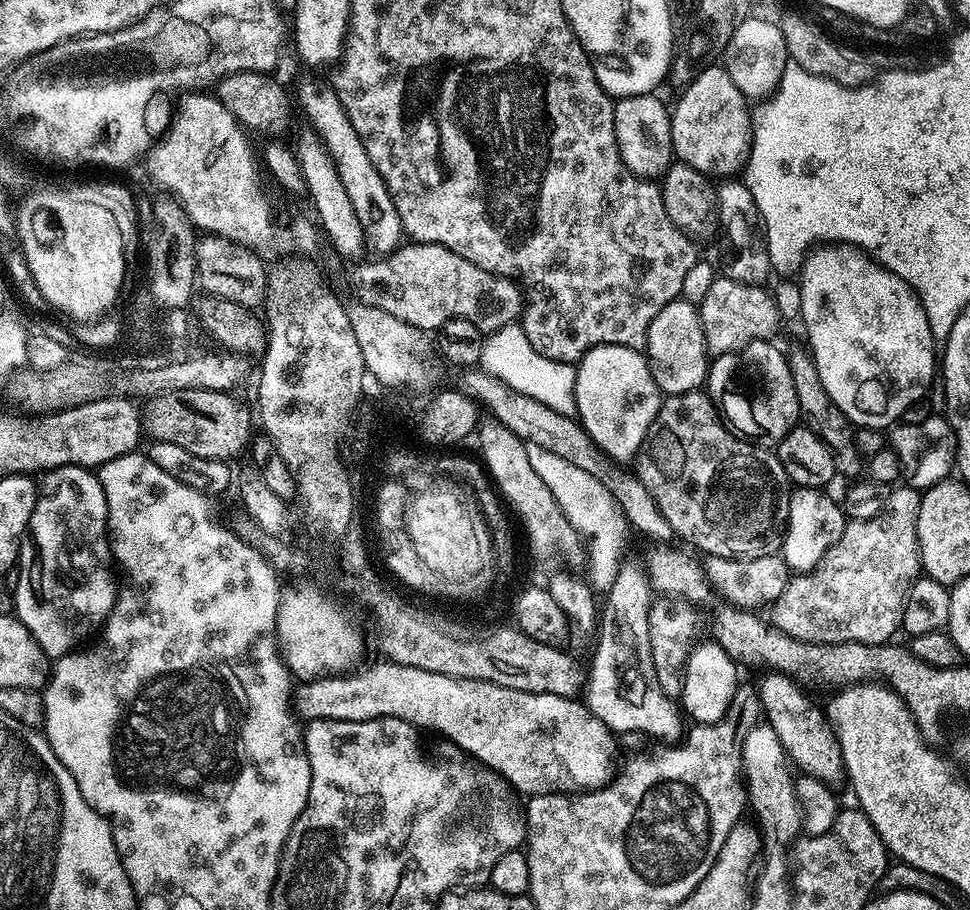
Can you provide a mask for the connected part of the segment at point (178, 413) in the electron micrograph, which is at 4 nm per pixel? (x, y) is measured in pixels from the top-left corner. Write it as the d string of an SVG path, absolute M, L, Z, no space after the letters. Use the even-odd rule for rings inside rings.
M177 388L153 401L154 410L146 428L152 431L153 441L174 442L182 450L190 450L198 458L232 462L248 448L252 440L254 416L236 401L235 395L205 388Z

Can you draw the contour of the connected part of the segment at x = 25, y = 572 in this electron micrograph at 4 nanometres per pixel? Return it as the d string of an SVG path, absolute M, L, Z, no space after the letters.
M66 466L59 473L60 481L53 492L37 499L30 525L30 540L36 543L40 560L19 561L20 577L14 591L14 615L21 620L49 658L59 658L77 647L76 640L99 629L116 604L118 576L114 571L112 546L108 543L108 511L106 494L95 471L78 466Z

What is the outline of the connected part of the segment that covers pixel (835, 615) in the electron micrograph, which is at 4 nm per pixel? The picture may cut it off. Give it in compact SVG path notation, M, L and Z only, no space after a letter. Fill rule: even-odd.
M896 486L888 493L888 504L869 520L848 520L842 538L826 552L815 571L791 577L782 594L770 606L771 623L790 638L807 644L886 644L901 627L908 587L921 575L918 542L919 488Z

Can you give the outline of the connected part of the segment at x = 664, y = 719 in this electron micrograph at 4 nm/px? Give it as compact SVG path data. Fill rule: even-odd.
M621 563L616 569L612 584L606 589L608 596L602 600L598 612L598 631L596 636L596 653L592 656L592 669L586 672L586 705L593 715L597 716L613 733L646 732L650 736L661 736L664 742L677 741L684 732L682 712L674 701L658 686L654 674L654 658L650 658L650 626L648 619L654 611L652 596L654 589L647 571L636 564Z

